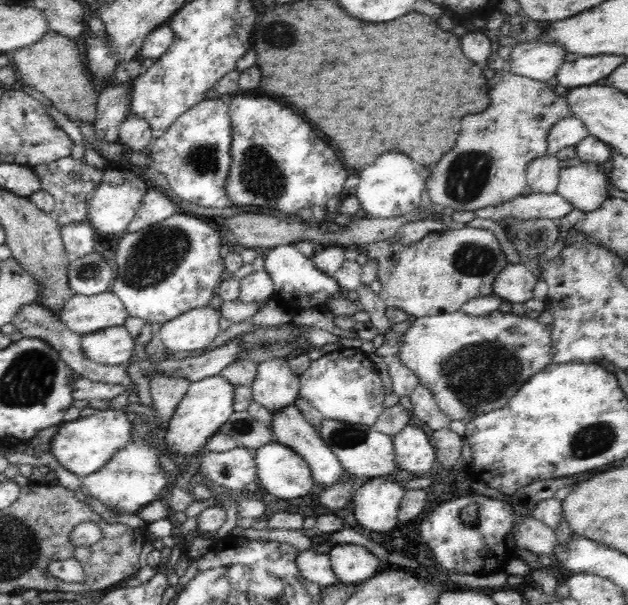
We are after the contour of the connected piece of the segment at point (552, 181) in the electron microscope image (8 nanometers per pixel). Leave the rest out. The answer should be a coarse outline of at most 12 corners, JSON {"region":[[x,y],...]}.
{"region":[[543,154],[527,165],[532,192],[555,193],[559,160]]}

